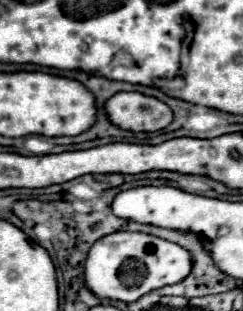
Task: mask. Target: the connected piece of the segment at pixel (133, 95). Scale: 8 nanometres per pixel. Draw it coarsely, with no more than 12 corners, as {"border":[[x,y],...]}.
{"border":[[140,92],[104,102],[108,120],[132,132],[156,132],[172,110]]}

